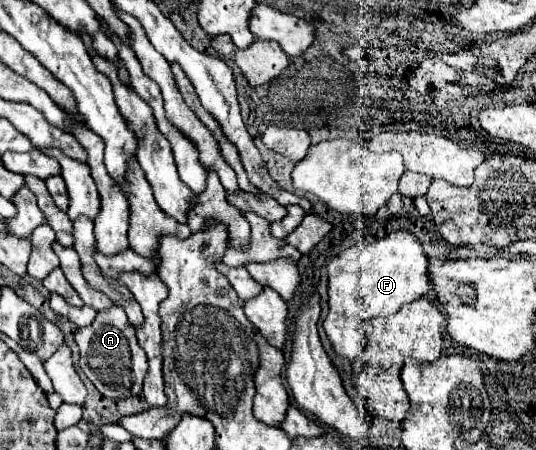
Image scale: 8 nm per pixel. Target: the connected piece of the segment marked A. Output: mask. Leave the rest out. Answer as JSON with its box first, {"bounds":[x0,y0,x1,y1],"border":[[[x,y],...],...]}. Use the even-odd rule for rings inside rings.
{"bounds":[76,305,148,399],"border":[[[114,305],[112,311],[102,311],[90,327],[78,329],[76,343],[80,347],[80,367],[94,387],[112,399],[126,399],[142,393],[142,381],[148,375],[146,353],[138,347],[136,331],[128,323],[122,307]]]}

